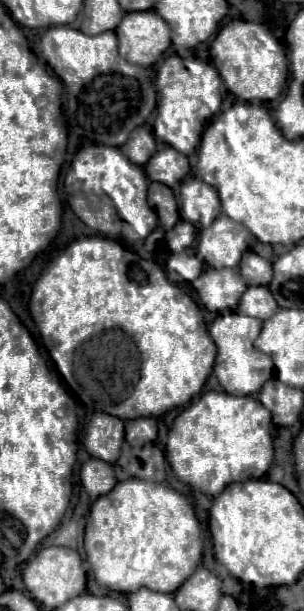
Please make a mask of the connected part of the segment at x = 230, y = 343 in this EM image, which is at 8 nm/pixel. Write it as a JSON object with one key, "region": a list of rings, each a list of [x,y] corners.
{"region":[[[229,312],[225,316],[217,316],[211,330],[210,337],[217,346],[217,358],[213,374],[217,376],[219,384],[225,388],[225,392],[235,396],[255,396],[261,386],[273,376],[273,360],[267,354],[261,354],[253,342],[261,332],[261,320]]]}

